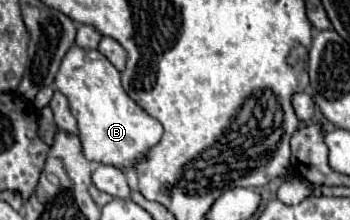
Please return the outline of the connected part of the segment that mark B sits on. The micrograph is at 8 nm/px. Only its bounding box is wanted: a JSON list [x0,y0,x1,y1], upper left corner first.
[55,48,163,168]

